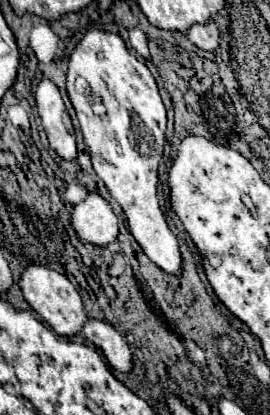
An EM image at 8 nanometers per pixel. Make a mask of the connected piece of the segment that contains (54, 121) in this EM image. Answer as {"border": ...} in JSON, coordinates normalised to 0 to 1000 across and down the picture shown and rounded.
{"border":[[[159,193],[130,222],[137,265],[159,289],[159,308],[181,333],[181,352],[241,386],[285,381],[278,313],[256,270],[226,241],[211,207],[189,193]]]}

